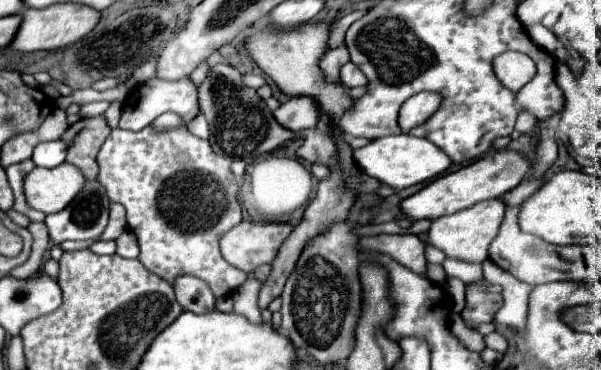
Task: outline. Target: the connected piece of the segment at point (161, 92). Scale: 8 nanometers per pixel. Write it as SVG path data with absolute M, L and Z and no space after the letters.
M149 80L143 86L139 86L135 92L129 94L123 106L123 114L119 120L119 128L125 130L143 130L149 126L157 116L163 112L175 112L179 114L185 122L191 122L199 114L199 104L197 104L197 88L191 84L191 80L177 80L177 82L167 82L167 80Z

